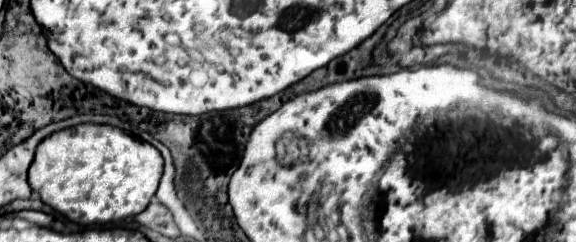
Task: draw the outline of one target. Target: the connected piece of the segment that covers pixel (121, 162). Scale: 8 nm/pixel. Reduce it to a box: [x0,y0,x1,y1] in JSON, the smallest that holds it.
[28,123,164,225]

